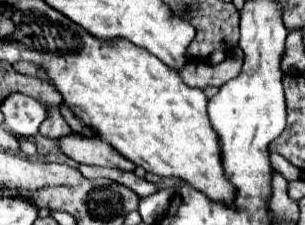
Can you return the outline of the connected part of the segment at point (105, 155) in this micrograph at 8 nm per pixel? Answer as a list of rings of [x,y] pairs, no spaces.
[[[76,133],[64,135],[58,139],[58,149],[74,159],[76,163],[86,165],[102,165],[102,167],[116,167],[122,171],[134,171],[136,165],[122,157],[116,149],[110,149],[106,141],[98,141],[96,137],[82,137]]]

